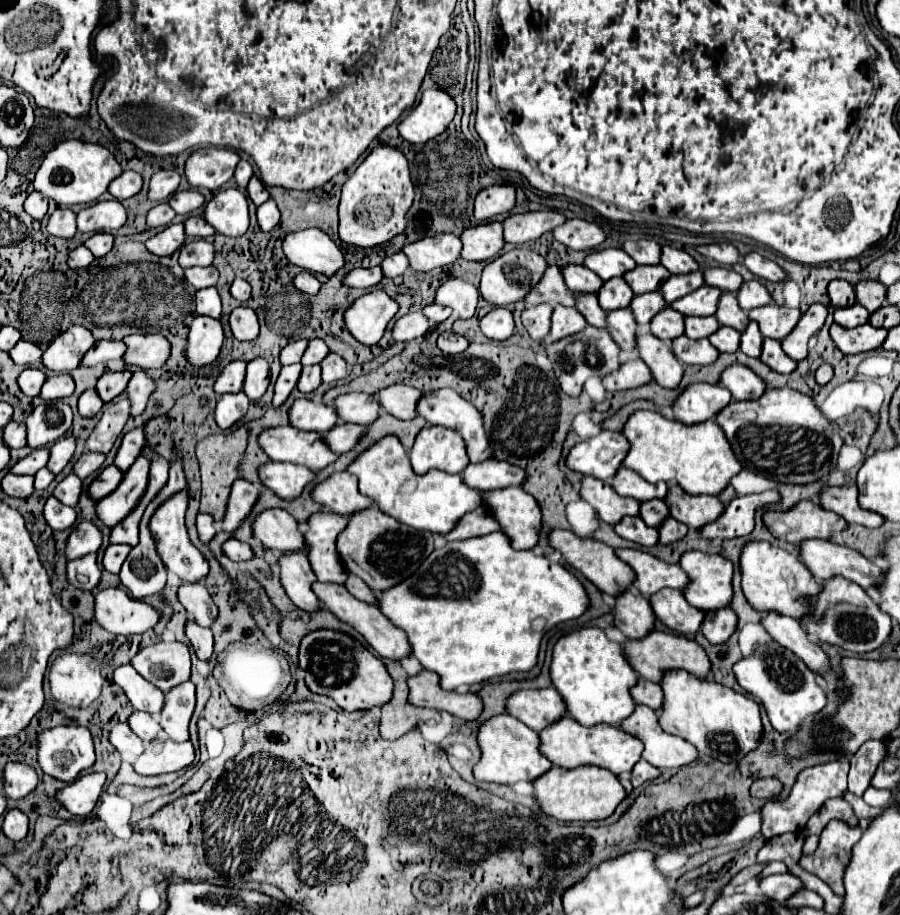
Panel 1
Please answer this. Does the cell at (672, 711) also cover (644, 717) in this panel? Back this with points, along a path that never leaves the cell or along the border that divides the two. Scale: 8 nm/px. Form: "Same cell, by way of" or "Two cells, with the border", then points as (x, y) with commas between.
Two cells, with the border (657, 712), (657, 722), (660, 724), (660, 727), (666, 733), (682, 737), (682, 739), (694, 745), (702, 758)

